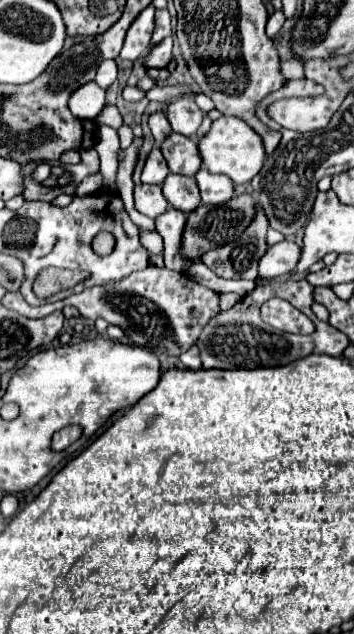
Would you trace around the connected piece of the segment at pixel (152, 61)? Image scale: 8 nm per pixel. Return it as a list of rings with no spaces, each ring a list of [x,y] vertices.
[[[172,38],[162,40],[162,44],[154,44],[154,48],[148,50],[148,54],[142,58],[142,66],[146,70],[150,68],[166,68],[172,58]]]

